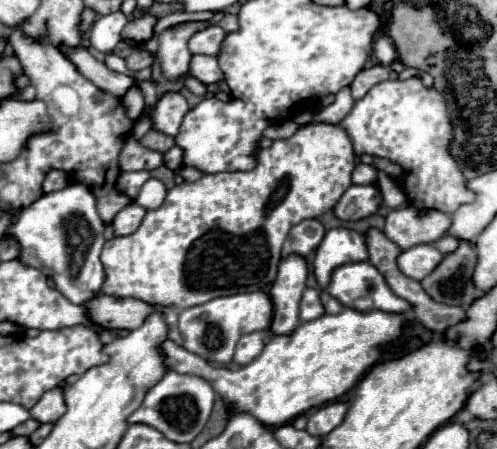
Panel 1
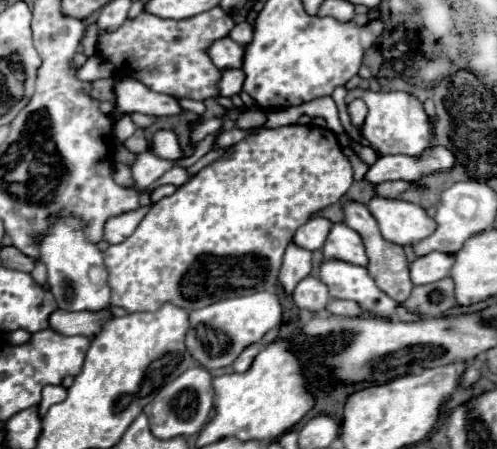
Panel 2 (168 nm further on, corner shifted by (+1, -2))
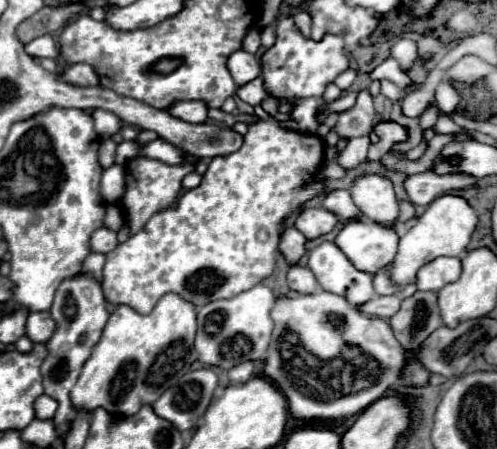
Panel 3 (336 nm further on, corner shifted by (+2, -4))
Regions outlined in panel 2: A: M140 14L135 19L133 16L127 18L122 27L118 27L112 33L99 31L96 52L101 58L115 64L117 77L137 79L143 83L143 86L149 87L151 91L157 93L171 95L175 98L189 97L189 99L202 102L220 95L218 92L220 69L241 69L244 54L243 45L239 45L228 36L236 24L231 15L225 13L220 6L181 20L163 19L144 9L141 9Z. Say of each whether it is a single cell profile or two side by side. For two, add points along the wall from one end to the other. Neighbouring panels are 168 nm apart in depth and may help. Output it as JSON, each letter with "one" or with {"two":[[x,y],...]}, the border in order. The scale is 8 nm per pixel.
{"A":{"two":[[227,36],[217,38],[206,49],[206,54],[219,69]]}}

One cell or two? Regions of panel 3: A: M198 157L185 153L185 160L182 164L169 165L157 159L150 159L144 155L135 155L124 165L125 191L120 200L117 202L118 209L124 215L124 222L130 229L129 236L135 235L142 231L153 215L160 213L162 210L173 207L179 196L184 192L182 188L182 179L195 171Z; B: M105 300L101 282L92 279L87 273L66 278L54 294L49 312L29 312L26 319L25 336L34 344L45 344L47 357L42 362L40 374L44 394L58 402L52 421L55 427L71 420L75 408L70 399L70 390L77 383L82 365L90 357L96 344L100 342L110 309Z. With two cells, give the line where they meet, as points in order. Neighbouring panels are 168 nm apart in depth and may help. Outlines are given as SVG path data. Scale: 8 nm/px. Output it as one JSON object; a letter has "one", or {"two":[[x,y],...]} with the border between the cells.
{"A":"one","B":{"two":[[49,311],[54,327],[53,332],[45,343]]}}

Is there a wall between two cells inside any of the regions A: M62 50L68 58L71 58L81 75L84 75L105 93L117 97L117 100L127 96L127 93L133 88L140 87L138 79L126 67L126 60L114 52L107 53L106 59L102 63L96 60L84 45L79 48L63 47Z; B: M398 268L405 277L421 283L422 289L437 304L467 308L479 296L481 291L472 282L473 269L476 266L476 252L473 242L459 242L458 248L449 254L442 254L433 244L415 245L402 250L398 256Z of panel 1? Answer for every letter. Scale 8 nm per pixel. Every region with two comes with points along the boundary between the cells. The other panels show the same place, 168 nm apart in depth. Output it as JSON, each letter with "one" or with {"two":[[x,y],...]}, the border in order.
{"A":{"two":[[103,63],[112,70],[130,74]]},"B":{"two":[[445,255],[433,269],[419,281]]}}

